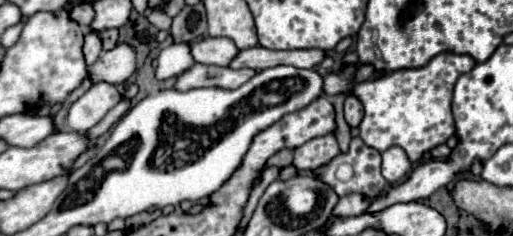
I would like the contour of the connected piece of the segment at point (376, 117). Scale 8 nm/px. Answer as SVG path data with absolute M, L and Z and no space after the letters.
M438 54L426 66L414 70L396 70L380 78L370 78L364 82L348 80L340 74L326 72L324 94L352 94L364 104L364 120L360 124L360 138L384 152L390 146L400 146L412 162L418 162L424 152L432 150L438 144L444 144L454 136L454 118L452 118L452 88L456 80L474 68L474 58L468 54Z

